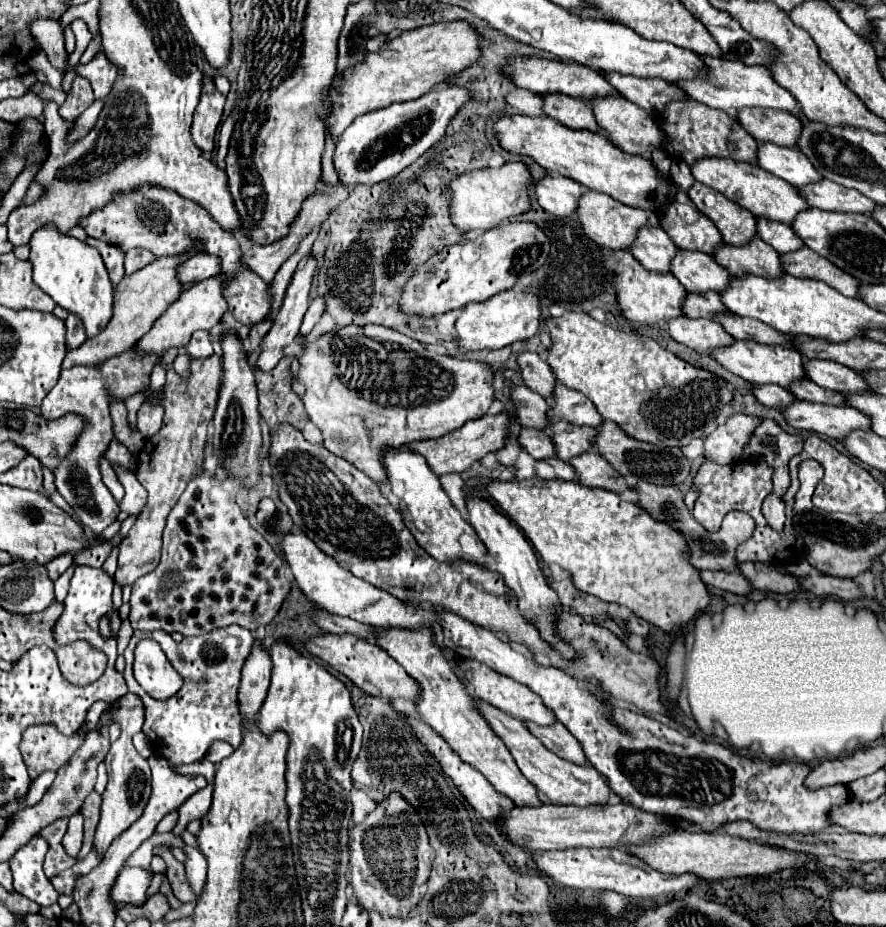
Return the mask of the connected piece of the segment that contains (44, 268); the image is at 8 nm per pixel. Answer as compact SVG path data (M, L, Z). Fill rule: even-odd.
M42 227L40 231L36 231L36 235L32 235L30 249L30 263L34 265L36 285L44 293L48 293L56 301L56 305L60 305L68 313L74 313L82 321L86 337L98 335L112 317L114 289L100 253L84 241L58 233L54 227Z

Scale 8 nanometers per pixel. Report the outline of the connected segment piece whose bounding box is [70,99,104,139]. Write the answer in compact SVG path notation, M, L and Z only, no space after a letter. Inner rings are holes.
M96 99L94 105L90 105L90 107L80 115L80 119L76 121L76 129L70 133L70 139L76 139L76 135L84 135L84 131L88 131L88 127L92 127L92 123L96 123L102 105L104 105L102 99Z

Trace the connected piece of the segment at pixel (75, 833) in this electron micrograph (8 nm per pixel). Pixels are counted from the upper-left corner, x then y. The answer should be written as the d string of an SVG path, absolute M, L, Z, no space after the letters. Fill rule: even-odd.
M76 813L72 819L70 819L70 825L68 825L68 831L62 839L62 845L64 845L64 851L76 859L78 853L80 853L80 847L82 847L82 825L84 825L84 819L80 813Z

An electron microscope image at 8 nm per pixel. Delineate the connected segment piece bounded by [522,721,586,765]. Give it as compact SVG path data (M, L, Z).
M522 721L528 731L538 737L546 749L550 749L552 753L556 753L558 757L566 759L566 761L572 761L576 765L582 765L586 763L586 755L580 747L580 743L576 743L576 737L572 737L572 733L562 725L562 723L552 723L552 725L546 725L546 727L540 727L532 721Z

